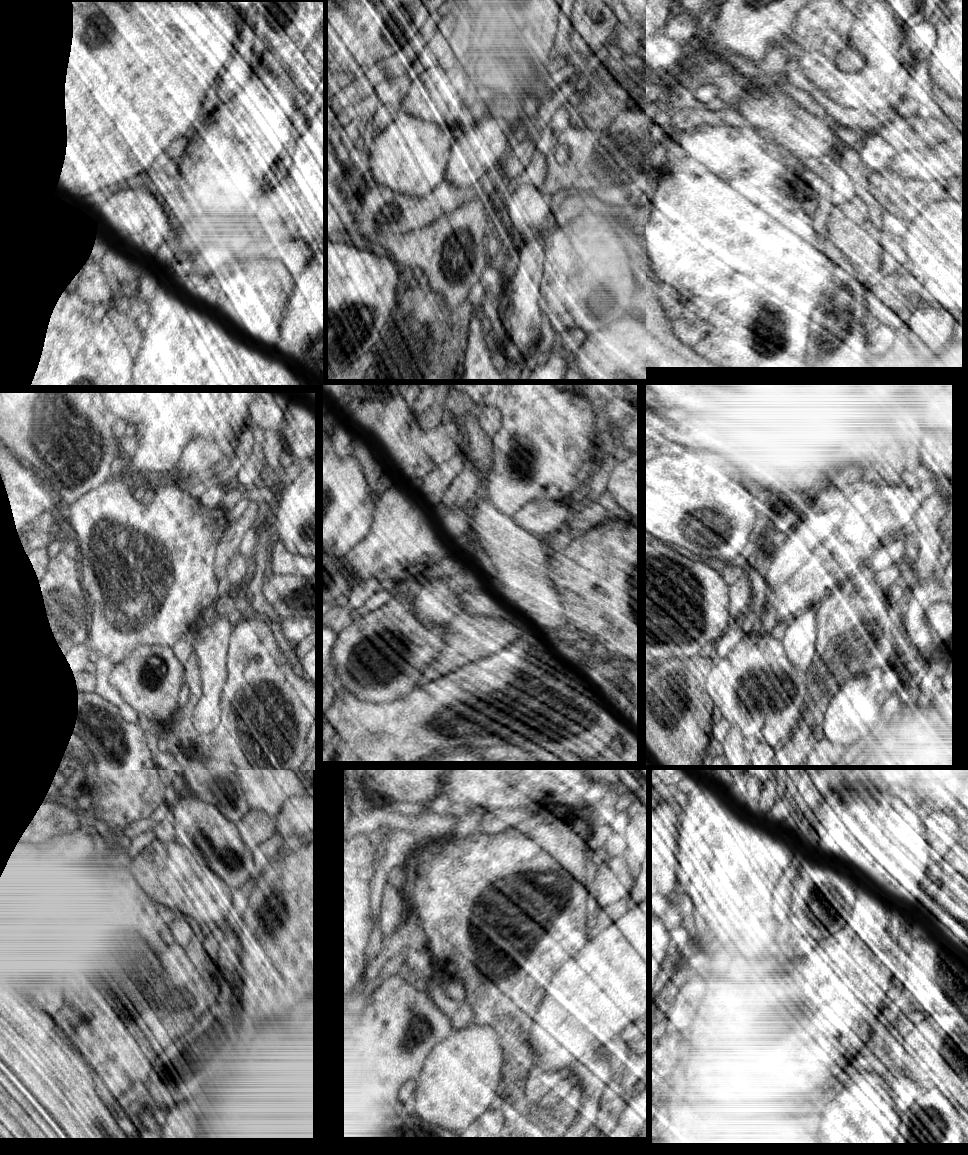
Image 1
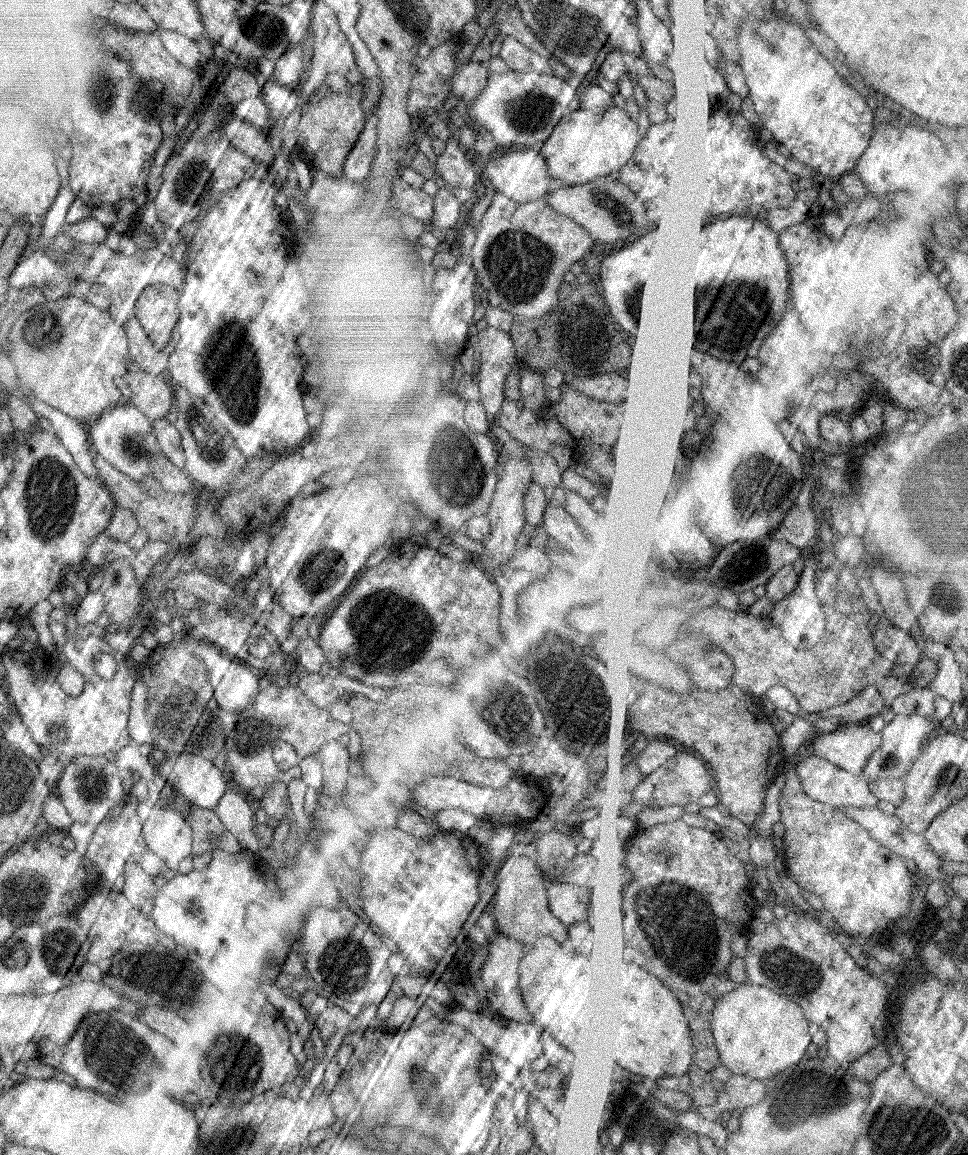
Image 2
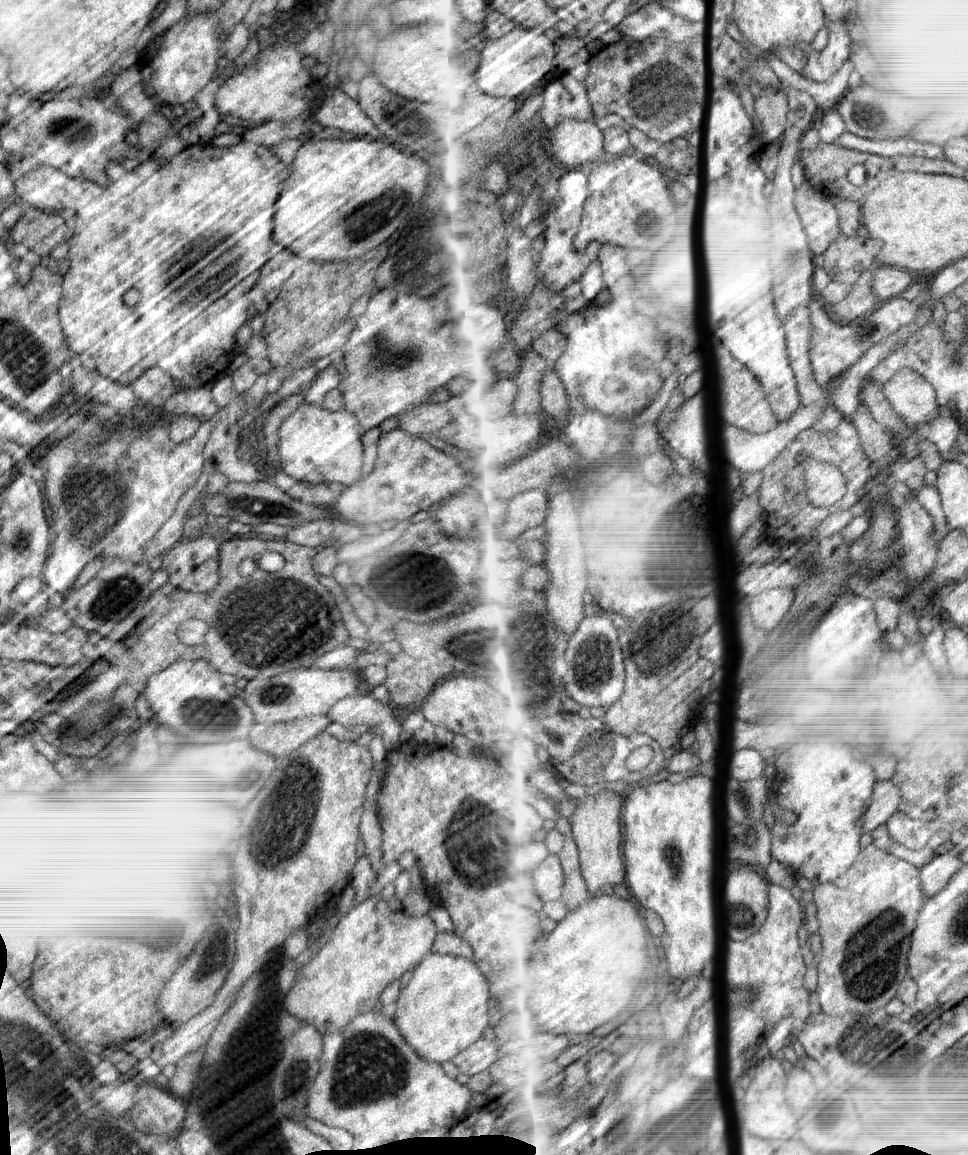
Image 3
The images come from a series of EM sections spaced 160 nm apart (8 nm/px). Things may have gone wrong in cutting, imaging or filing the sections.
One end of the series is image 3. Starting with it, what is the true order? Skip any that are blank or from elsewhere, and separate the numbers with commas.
3, 1, 2

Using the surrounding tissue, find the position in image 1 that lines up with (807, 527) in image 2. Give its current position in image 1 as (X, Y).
(270, 574)

